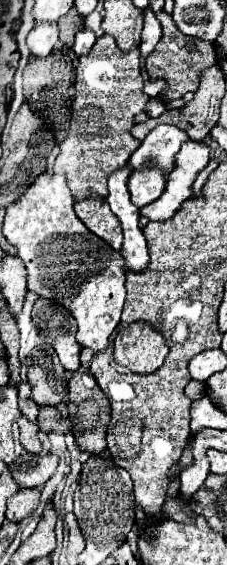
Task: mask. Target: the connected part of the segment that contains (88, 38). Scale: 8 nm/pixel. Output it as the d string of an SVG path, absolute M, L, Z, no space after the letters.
M82 30L82 32L76 34L76 42L74 42L72 50L74 50L74 54L80 58L80 56L84 56L84 54L90 54L94 42L96 42L94 32L90 32L90 30Z

